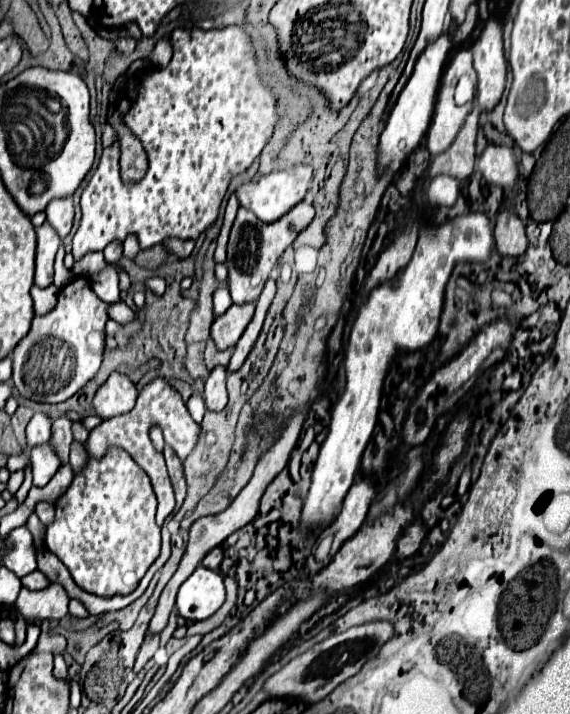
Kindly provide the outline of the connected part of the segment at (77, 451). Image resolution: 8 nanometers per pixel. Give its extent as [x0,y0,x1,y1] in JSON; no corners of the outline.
[70,443,88,473]

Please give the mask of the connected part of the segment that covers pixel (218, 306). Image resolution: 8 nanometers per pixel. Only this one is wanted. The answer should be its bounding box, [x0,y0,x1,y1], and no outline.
[214,287,232,319]

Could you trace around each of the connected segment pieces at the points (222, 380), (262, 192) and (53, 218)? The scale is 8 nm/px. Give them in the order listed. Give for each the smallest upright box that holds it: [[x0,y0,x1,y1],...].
[[204,367,228,411],[236,165,314,223],[46,197,74,239]]

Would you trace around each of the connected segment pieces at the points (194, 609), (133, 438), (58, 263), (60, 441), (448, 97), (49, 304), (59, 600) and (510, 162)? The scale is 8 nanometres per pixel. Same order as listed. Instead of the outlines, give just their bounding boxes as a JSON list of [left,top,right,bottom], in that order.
[[176,567,226,621],[88,379,200,527],[53,243,73,289],[50,415,72,463],[426,73,472,157],[32,285,58,315],[16,583,68,619],[476,145,518,195]]

